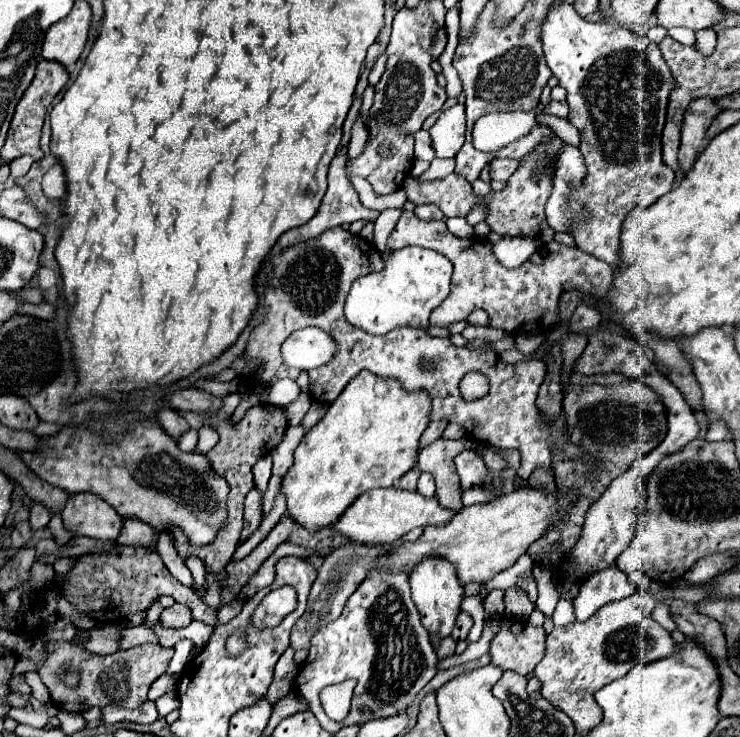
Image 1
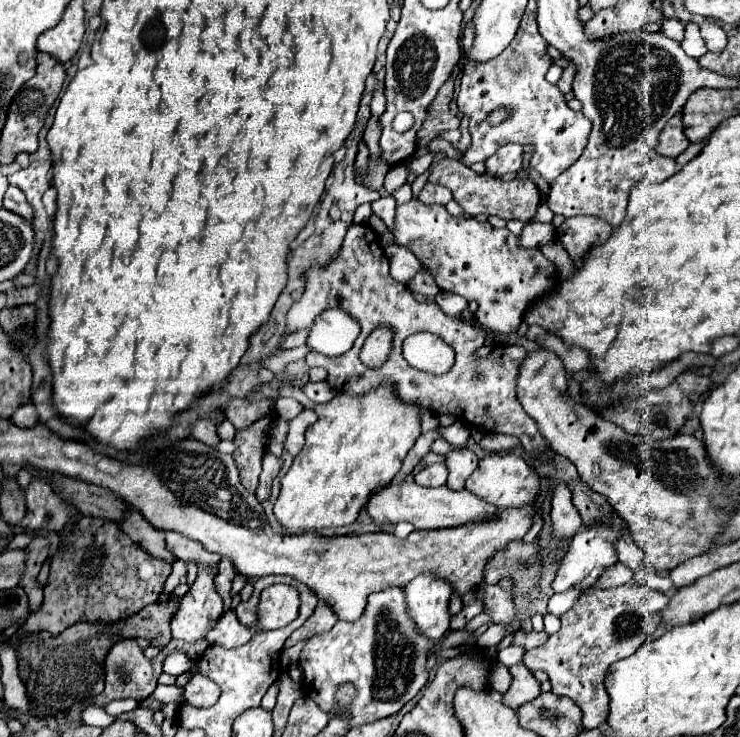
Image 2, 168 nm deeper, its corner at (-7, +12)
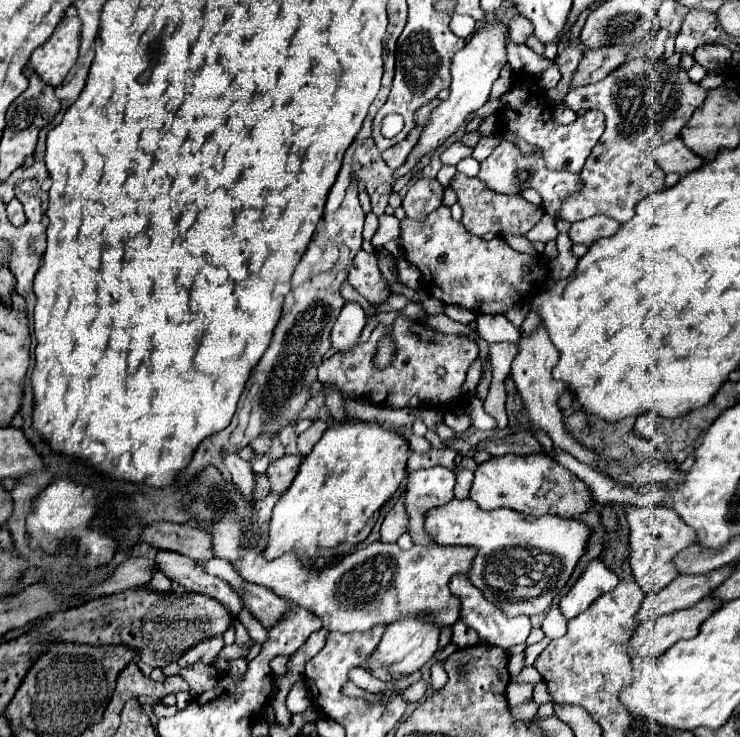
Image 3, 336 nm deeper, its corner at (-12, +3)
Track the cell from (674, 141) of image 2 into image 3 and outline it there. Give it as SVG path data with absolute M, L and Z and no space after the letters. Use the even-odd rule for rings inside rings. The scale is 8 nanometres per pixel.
M678 137L676 141L668 141L664 145L660 145L654 153L656 157L656 163L664 169L664 173L678 173L678 175L686 175L694 169L698 169L704 159L694 155L684 143L682 139Z

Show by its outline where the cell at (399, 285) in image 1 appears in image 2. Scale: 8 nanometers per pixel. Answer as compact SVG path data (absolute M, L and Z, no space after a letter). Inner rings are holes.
M421 268L409 282L407 282L407 288L411 292L419 292L419 294L425 294L427 298L435 298L439 294L439 286L431 274L429 268Z

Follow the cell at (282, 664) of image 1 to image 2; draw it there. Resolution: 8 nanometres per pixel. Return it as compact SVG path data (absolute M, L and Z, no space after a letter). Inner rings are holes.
M276 683L272 684L263 696L260 706L266 710L272 710L276 704L278 693L279 691Z

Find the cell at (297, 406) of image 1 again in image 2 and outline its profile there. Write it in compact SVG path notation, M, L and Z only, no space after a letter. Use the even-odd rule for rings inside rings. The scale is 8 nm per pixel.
M277 398L275 400L275 412L283 420L293 420L295 416L301 414L301 410L303 410L303 404L293 398Z

